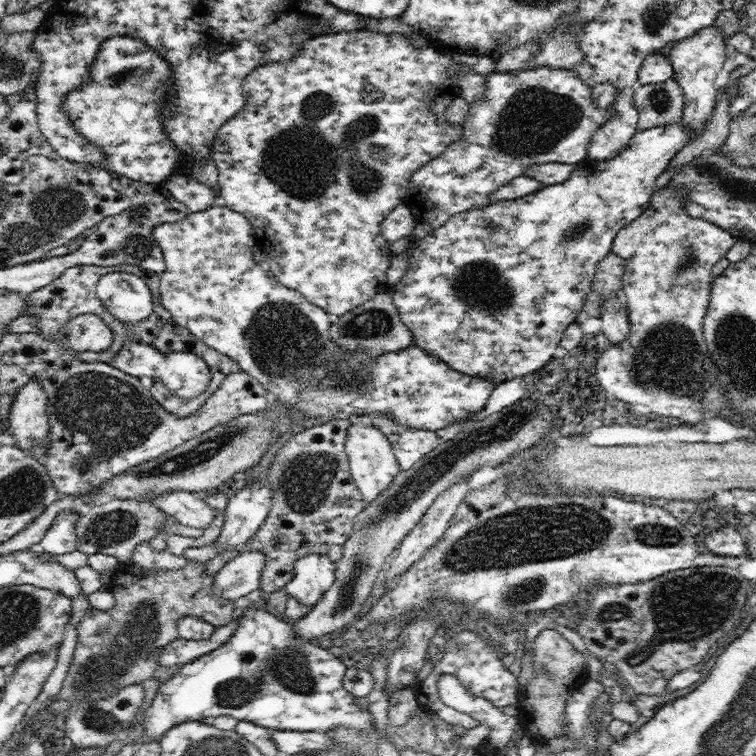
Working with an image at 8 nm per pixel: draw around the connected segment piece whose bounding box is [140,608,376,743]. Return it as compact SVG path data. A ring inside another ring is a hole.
M247 608L242 615L243 620L239 623L238 629L234 632L234 636L230 638L223 646L220 646L212 652L200 656L194 662L186 663L180 666L175 672L175 675L168 677L162 684L160 684L155 698L151 703L151 706L145 711L145 730L146 738L144 742L158 741L159 738L172 726L176 724L184 724L190 720L203 720L207 717L219 717L221 715L229 715L234 717L238 721L246 721L259 725L270 730L289 730L289 731L330 731L334 728L349 728L358 729L358 731L371 731L376 728L376 721L374 717L368 713L368 711L362 711L359 706L353 703L354 696L350 694L342 684L344 673L346 672L346 666L341 662L340 658L336 658L334 654L330 654L326 648L322 648L319 644L315 644L314 641L303 640L294 633L293 623L284 617L276 618L272 614L265 612L264 610L258 610L255 608Z

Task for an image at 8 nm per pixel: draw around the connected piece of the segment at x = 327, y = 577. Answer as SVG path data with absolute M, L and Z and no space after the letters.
M309 554L293 564L293 578L285 591L299 602L314 608L335 581L335 562L327 555Z

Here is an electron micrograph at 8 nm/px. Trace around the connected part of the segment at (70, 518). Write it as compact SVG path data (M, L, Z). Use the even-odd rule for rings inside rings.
M62 511L58 513L39 542L42 552L62 556L62 554L79 550L78 537L76 537L78 518L78 512Z

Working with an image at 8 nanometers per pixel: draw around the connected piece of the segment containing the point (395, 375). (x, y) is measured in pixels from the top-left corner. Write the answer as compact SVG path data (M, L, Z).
M210 206L203 211L193 212L187 214L182 220L173 223L162 223L154 228L154 234L152 237L156 239L159 249L162 251L165 260L165 269L159 274L159 293L161 303L172 317L175 324L188 327L188 330L203 344L217 350L220 354L229 356L233 361L240 365L240 368L244 370L249 376L256 378L267 392L275 394L279 402L294 409L294 412L302 411L304 413L300 418L304 418L305 415L316 418L320 416L334 416L336 414L354 414L367 415L368 417L374 416L374 414L390 413L394 417L394 423L398 421L400 425L408 428L419 428L426 430L438 430L462 419L472 418L472 416L478 414L478 412L485 413L488 409L488 400L496 391L500 383L496 381L486 381L486 379L480 379L478 377L472 377L460 374L453 368L450 368L443 360L430 356L425 350L422 350L419 346L412 344L408 348L402 348L402 350L396 352L386 352L378 358L372 358L369 354L356 350L354 354L350 354L345 350L342 350L336 343L332 344L330 336L328 336L328 326L330 326L330 320L328 320L327 312L323 308L310 303L300 291L285 287L280 284L279 280L271 272L265 272L260 263L254 261L254 255L252 255L252 248L255 246L255 237L253 234L252 225L250 221L241 213L228 208L227 206Z

